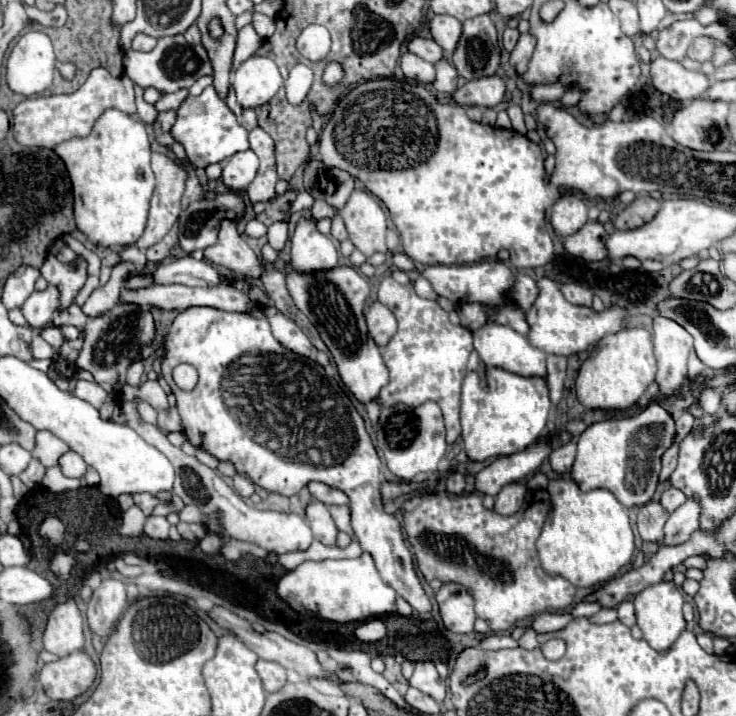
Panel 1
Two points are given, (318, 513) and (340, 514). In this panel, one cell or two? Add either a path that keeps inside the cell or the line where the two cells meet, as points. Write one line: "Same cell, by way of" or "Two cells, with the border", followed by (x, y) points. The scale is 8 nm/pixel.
Two cells, with the border (330, 507), (331, 516), (333, 517), (333, 520), (335, 521), (335, 524), (337, 525), (337, 528), (340, 531)

